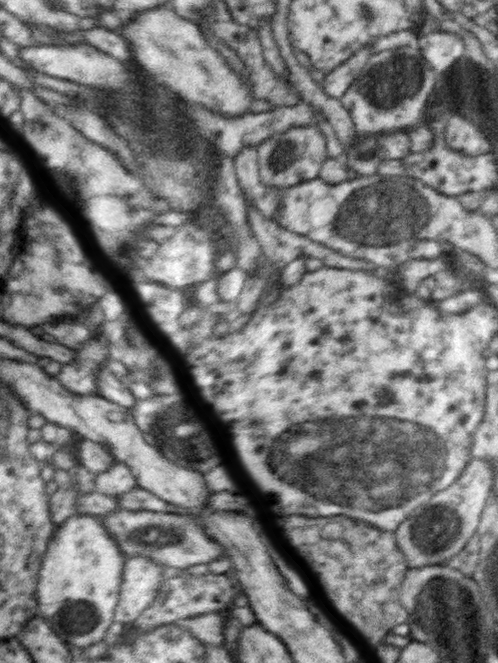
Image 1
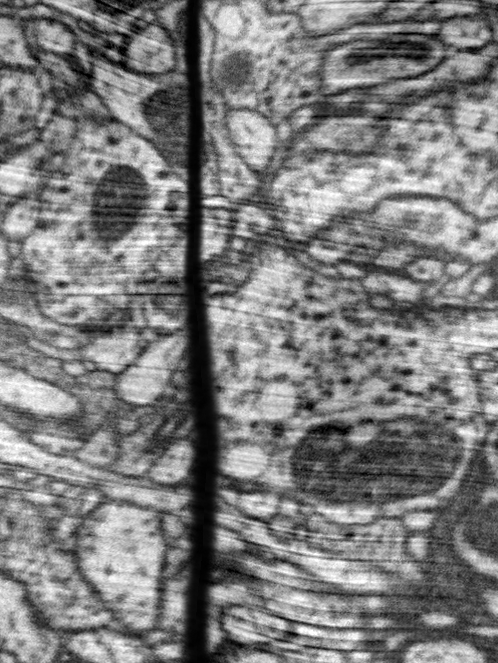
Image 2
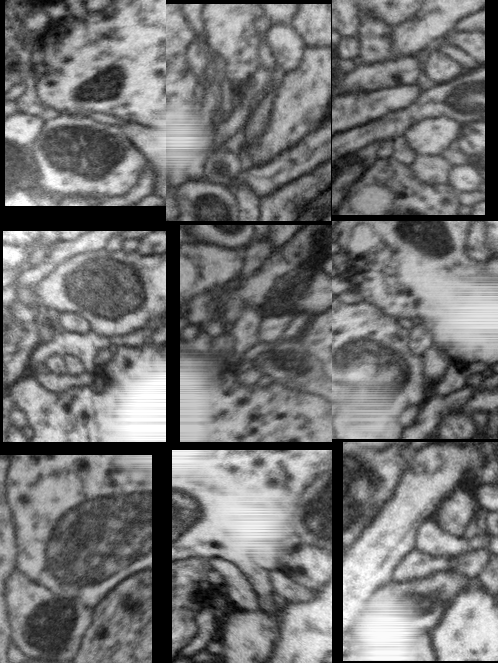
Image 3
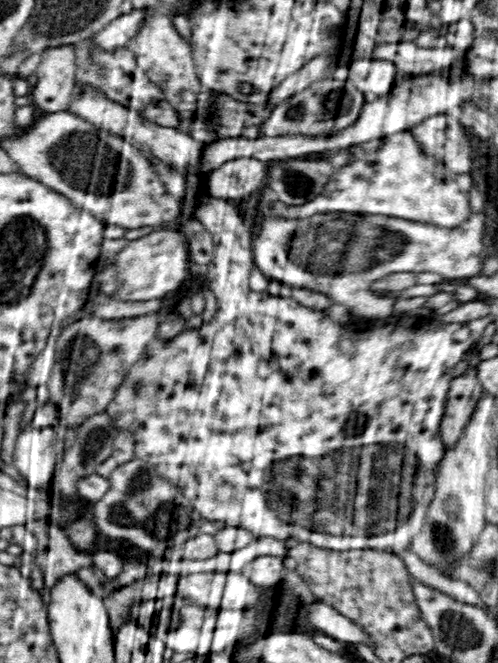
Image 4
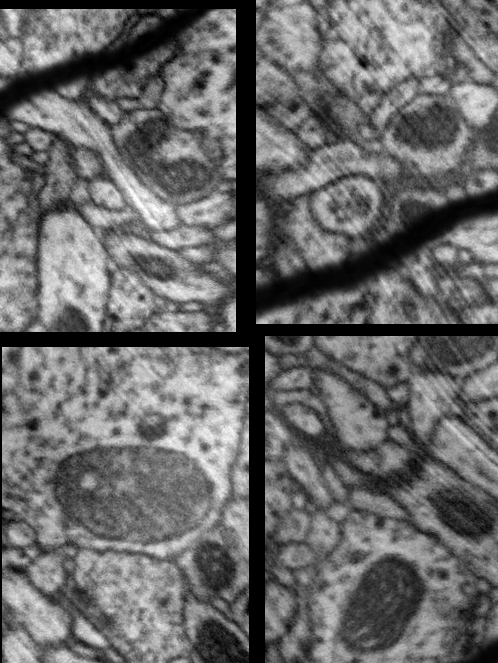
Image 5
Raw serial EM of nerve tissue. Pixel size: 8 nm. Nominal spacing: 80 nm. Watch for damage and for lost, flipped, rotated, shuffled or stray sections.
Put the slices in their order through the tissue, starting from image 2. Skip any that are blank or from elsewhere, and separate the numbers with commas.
2, 4, 5, 1, 3

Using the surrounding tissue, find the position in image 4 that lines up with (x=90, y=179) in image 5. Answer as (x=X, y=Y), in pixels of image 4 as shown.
(x=87, y=561)

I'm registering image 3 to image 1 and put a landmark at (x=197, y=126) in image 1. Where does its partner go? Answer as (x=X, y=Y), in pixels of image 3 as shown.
(x=290, y=172)

